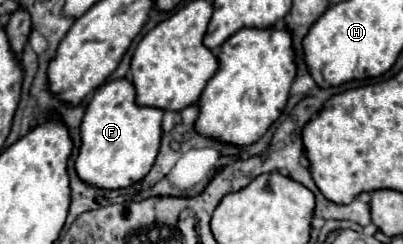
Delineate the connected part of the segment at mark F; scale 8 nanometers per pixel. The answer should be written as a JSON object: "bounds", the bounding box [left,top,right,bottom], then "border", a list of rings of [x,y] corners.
{"bounds":[75,80,161,190],"border":[[[111,80],[99,86],[85,108],[81,122],[81,146],[75,158],[75,170],[81,180],[103,190],[129,188],[143,180],[151,170],[161,144],[161,116],[159,108],[145,108],[135,104],[135,88],[129,80]]]}

